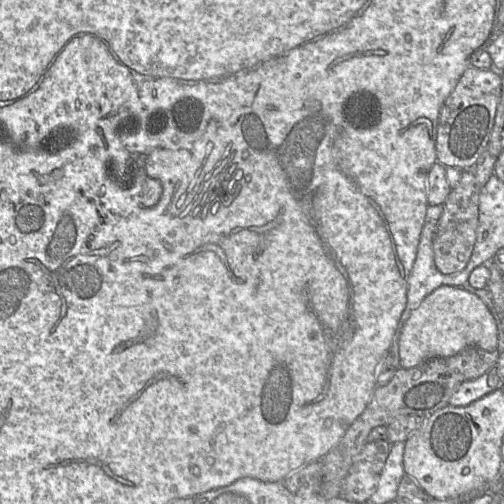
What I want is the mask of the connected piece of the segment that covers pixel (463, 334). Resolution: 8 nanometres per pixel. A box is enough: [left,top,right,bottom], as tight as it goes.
[399,286,498,369]

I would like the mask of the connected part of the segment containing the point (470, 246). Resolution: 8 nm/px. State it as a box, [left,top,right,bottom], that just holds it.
[432,169,480,274]

